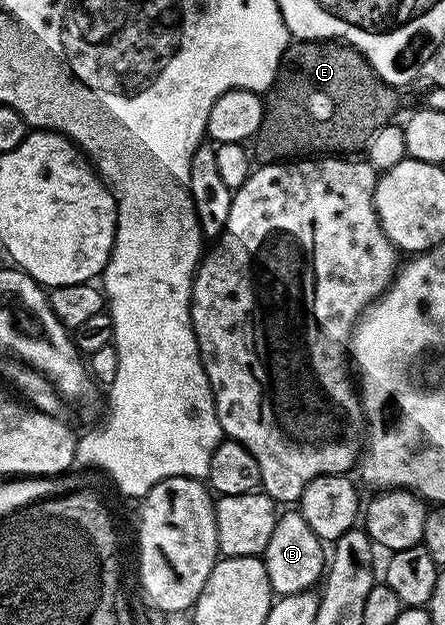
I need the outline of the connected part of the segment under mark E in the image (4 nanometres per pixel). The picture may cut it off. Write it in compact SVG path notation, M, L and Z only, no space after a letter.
M292 40L283 53L275 82L265 93L261 127L253 138L254 156L263 163L286 163L316 155L354 154L354 149L362 150L383 125L392 124L394 117L391 116L399 109L399 93L400 90L385 83L362 53L351 45L342 41Z

